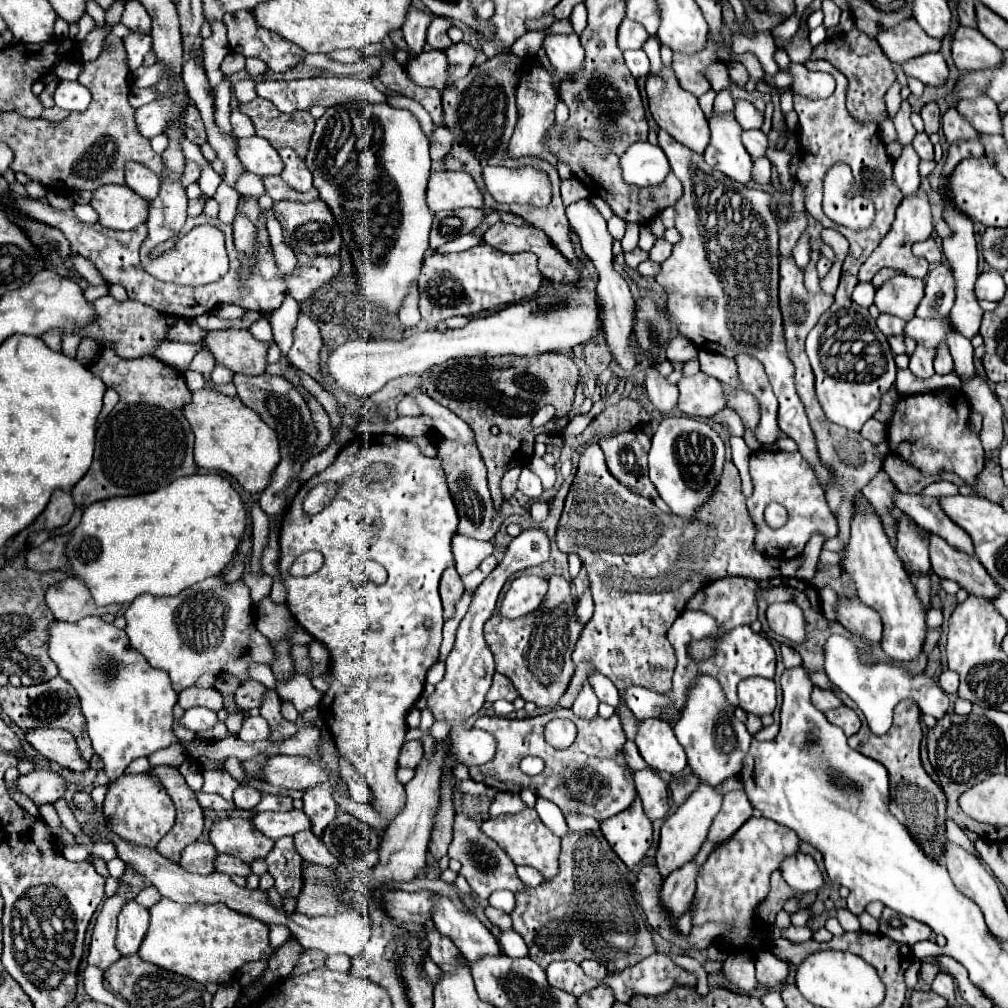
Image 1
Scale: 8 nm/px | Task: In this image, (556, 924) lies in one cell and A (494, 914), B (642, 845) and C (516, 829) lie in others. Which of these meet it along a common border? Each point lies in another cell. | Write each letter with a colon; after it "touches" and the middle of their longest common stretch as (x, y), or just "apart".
A: touches (511, 921)
B: touches (613, 849)
C: touches (558, 862)

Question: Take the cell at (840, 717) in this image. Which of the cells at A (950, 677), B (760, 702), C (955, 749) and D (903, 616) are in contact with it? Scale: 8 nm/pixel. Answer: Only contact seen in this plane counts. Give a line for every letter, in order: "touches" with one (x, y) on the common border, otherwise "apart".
A: apart
B: apart
C: apart
D: apart

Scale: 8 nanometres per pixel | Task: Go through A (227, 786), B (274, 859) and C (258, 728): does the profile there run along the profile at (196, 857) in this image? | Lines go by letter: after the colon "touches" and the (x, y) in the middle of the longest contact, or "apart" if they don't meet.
A: apart
B: apart
C: apart

